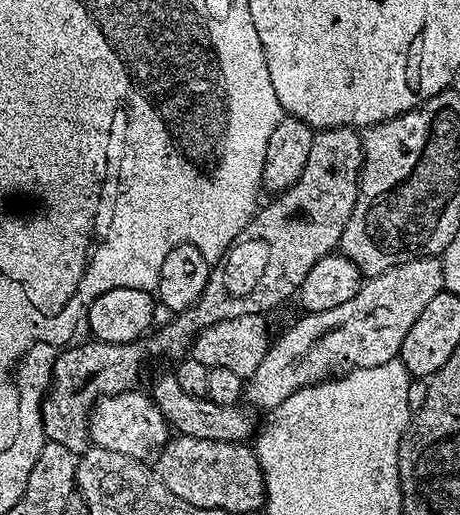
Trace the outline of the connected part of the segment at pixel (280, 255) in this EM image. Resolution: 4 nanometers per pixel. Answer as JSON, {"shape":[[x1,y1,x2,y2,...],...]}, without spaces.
{"shape":[[326,127,318,130,311,141,311,154,307,156,307,165,303,165,303,173,299,173,293,185,276,197,270,198,273,200,266,207,264,204,254,214,253,219,239,233,239,237,235,237,228,251,212,264,203,293,186,311,176,312,170,318,173,319,170,323,163,324,161,328,158,326,152,333,136,339,133,343,88,341,89,343,78,342,64,348,53,362,53,373,41,401,41,424,45,430,46,440,67,445,67,449,71,449,71,453,78,457,84,455,91,445,89,415,93,412,93,404,102,395,134,390,140,384,137,382,141,379,141,370,144,369,148,359,180,361,190,354,193,337,203,328,231,317,270,313,269,311,292,295,294,298,300,292,303,277,311,273,311,265,315,265,315,261,319,261,323,256,338,250,343,229,351,217,351,209,355,209,357,186,361,184,361,163,364,160,361,137,354,128]]}

